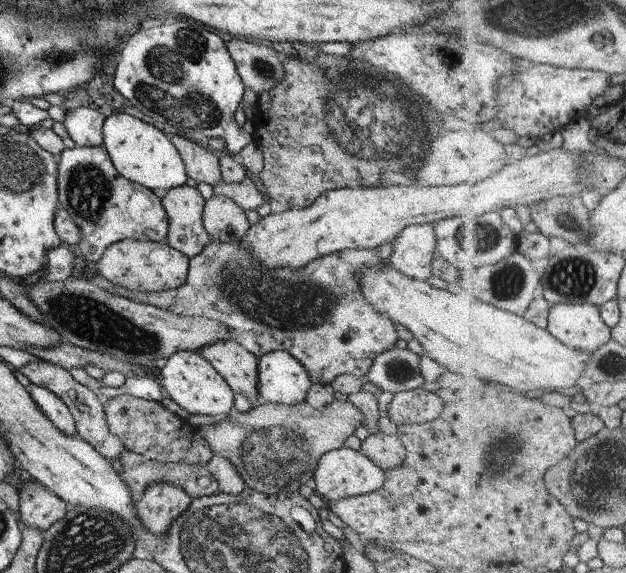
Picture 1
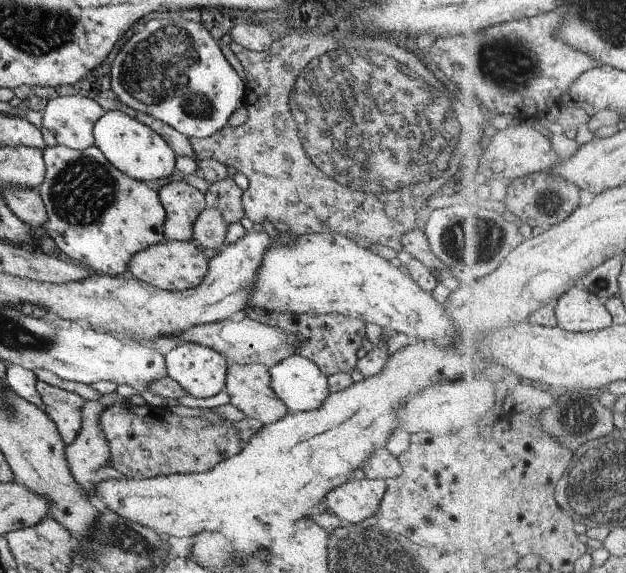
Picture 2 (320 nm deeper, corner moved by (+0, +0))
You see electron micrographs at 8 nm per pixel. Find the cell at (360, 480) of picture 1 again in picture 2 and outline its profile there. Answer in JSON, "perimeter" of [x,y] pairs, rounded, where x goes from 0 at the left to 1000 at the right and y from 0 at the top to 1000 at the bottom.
{"perimeter":[[[558,836],[521,860],[514,888],[546,911],[573,914],[581,904],[601,897],[615,853],[617,839],[612,836]]]}

